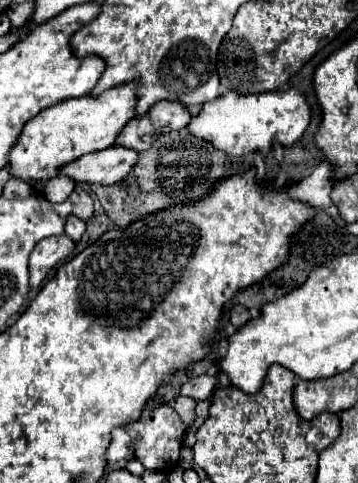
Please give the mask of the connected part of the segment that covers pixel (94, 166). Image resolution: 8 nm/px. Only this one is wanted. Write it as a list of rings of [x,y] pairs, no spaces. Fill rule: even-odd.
[[[109,146],[99,152],[81,156],[77,162],[61,168],[61,174],[73,178],[77,184],[117,184],[123,182],[133,166],[137,164],[139,154],[125,146]]]

